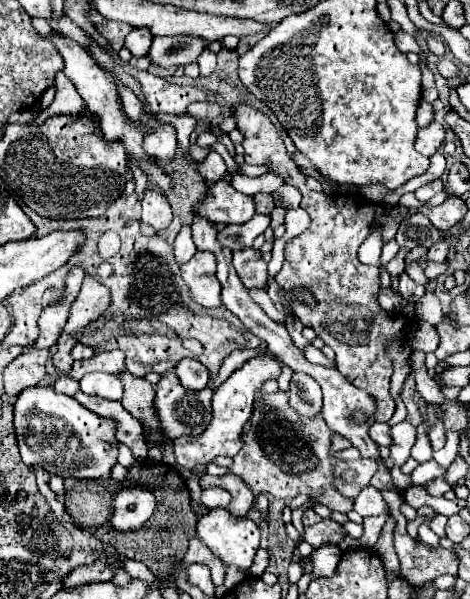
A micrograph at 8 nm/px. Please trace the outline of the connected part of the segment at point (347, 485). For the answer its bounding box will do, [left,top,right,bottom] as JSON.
[330,452,376,498]

